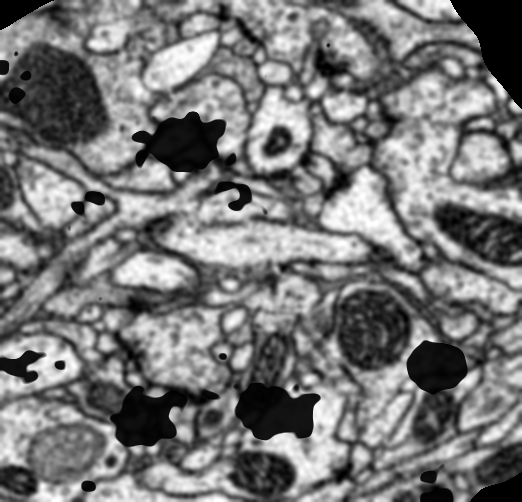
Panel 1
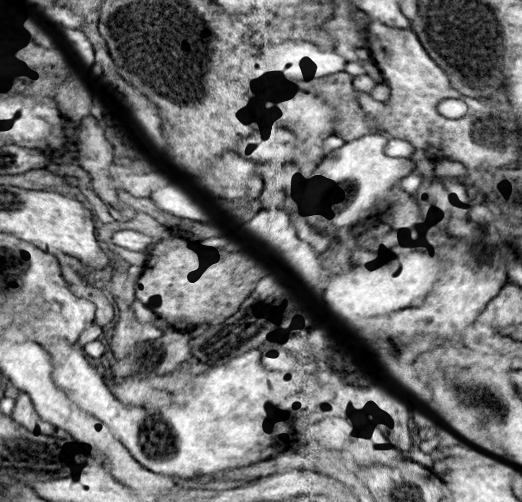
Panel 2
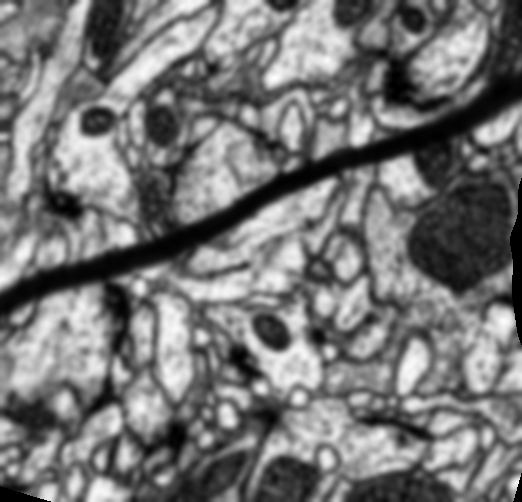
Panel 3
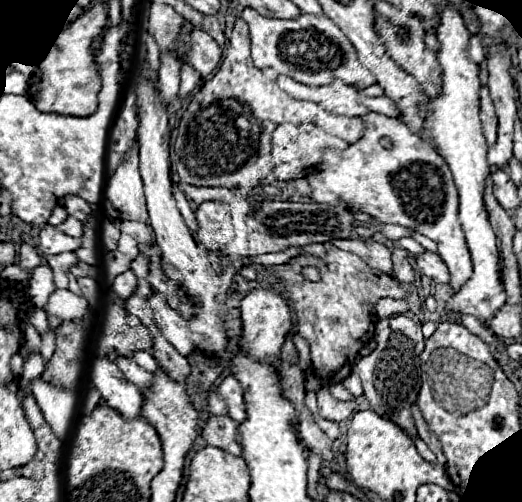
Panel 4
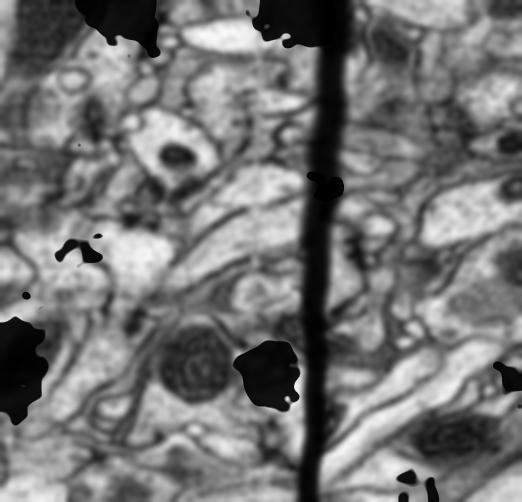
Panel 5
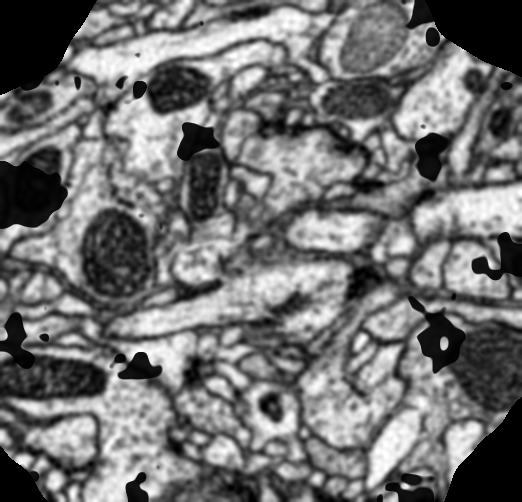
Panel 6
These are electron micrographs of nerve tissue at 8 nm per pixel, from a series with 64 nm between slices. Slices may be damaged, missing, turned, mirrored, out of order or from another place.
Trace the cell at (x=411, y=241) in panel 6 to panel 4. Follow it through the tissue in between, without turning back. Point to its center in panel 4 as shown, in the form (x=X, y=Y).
(x=230, y=389)

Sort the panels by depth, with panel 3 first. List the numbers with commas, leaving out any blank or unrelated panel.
3, 2, 5, 1, 6, 4

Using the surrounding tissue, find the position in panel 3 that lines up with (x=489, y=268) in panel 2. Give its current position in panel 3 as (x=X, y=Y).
(x=163, y=437)

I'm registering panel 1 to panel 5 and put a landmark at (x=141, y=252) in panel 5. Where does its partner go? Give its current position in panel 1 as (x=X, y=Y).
(x=356, y=210)

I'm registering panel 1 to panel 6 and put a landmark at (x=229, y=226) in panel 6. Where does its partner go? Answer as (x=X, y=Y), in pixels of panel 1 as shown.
(x=258, y=318)

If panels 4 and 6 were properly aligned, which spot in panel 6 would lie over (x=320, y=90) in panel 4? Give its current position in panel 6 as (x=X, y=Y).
(x=77, y=164)

